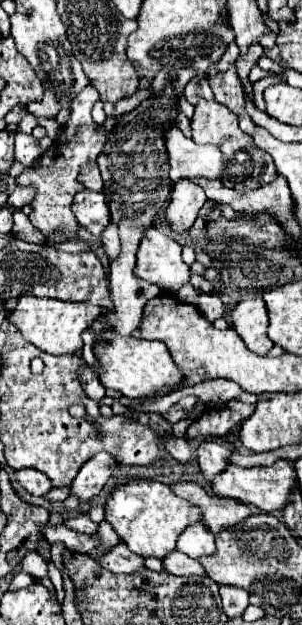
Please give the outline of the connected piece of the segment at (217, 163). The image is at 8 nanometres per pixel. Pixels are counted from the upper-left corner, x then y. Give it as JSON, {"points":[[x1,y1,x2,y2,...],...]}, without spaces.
{"points":[[171,126,165,132,165,144,173,182,177,182,181,176,201,176,207,180,221,178,225,162,217,146,195,144,191,138,185,138,177,126]]}

